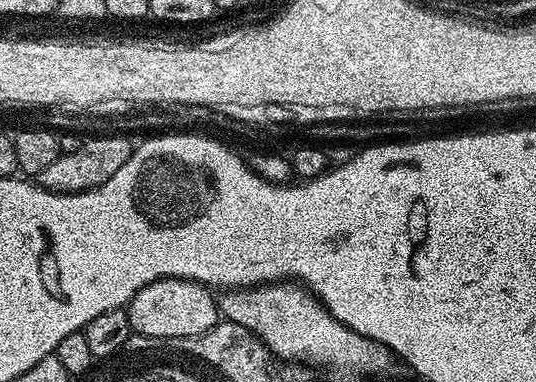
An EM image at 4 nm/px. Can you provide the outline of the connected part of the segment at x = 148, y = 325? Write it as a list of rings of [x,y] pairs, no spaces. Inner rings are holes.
[[[190,279],[151,281],[127,305],[129,325],[147,338],[179,340],[207,333],[219,322],[219,303],[214,292]]]

